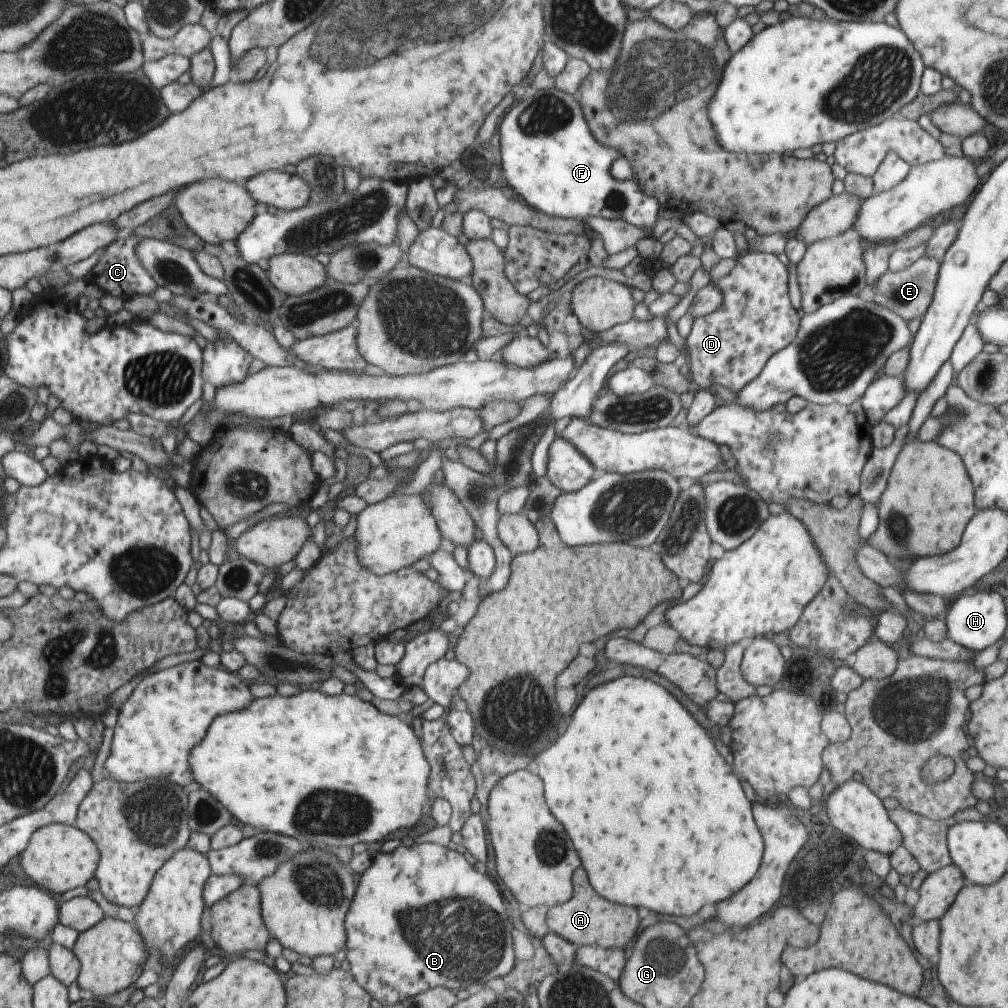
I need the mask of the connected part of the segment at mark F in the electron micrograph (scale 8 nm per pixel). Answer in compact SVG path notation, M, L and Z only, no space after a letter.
M555 86L551 89L521 88L514 104L504 114L504 119L498 124L503 180L516 192L518 199L544 214L563 219L580 220L588 215L607 219L623 218L628 224L645 230L648 238L651 238L659 202L653 195L641 190L634 176L621 181L610 175L612 162L620 156L620 152L600 146L602 143L594 138L574 95L558 90Z

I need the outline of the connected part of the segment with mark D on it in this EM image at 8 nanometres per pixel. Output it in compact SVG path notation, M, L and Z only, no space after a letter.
M758 251L736 257L736 260L737 263L728 276L710 282L723 292L722 306L709 315L696 318L685 338L683 352L687 354L690 363L688 382L696 389L714 390L716 386L721 386L737 393L761 373L773 354L786 348L797 336L801 318L788 297L786 265L775 254Z

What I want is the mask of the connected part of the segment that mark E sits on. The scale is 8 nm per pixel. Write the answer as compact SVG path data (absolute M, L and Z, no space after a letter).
M922 255L916 259L910 266L902 270L888 269L873 284L873 301L888 310L894 311L900 318L910 321L913 318L923 318L933 301L935 286L941 269L941 262L928 255Z

